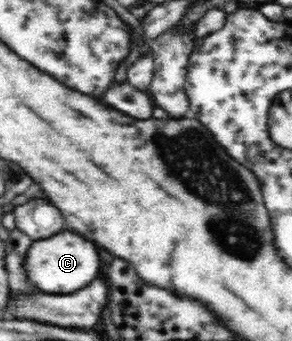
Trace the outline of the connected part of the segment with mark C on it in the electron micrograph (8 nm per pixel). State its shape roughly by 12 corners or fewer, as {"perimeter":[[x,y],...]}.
{"perimeter":[[62,230],[34,239],[26,280],[68,294],[100,272],[92,242]]}

